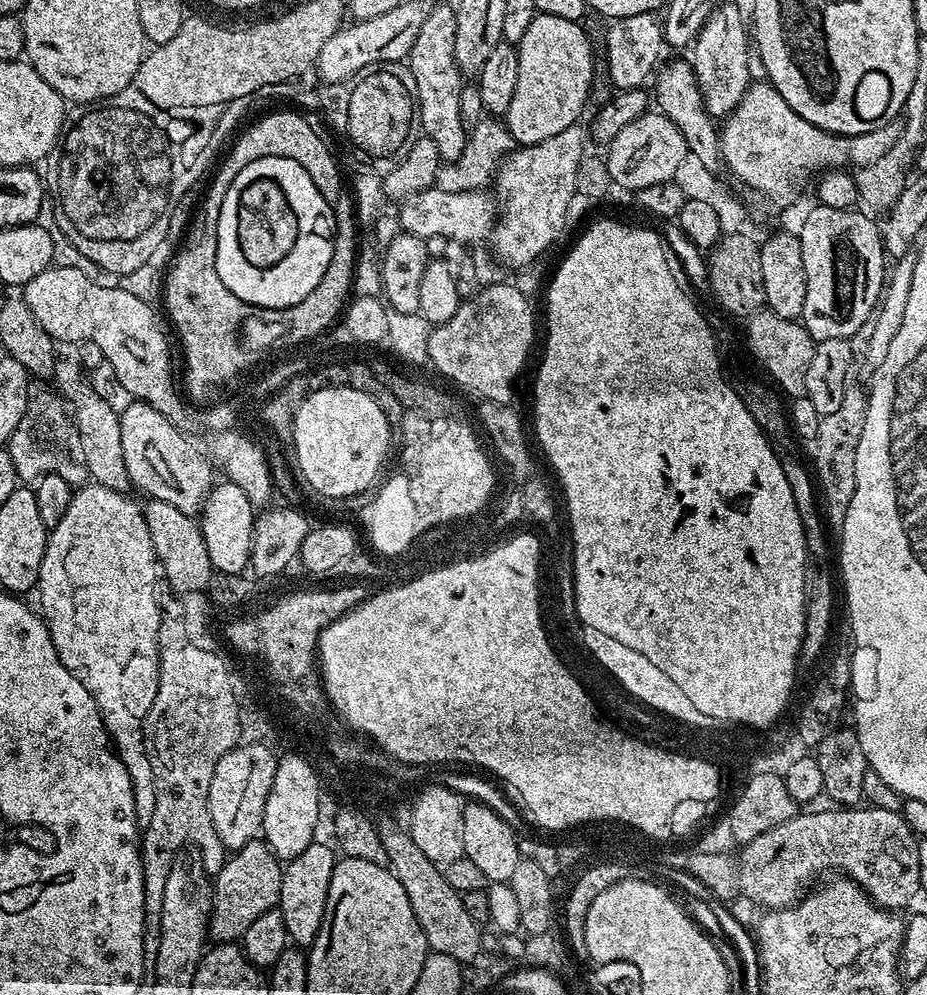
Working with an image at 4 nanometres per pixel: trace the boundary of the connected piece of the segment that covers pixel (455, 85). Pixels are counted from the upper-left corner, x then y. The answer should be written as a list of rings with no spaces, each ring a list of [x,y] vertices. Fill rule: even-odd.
[[[450,3],[433,7],[426,22],[414,38],[412,53],[406,61],[414,74],[414,86],[418,86],[420,99],[420,127],[423,135],[434,142],[441,161],[453,162],[462,154],[468,132],[459,113],[459,94],[462,87],[460,67],[454,58],[454,30],[456,29],[456,9]]]

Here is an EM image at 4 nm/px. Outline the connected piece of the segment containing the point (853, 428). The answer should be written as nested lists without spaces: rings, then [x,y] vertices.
[[[850,386],[842,398],[842,406],[838,406],[838,410],[834,414],[820,417],[818,434],[814,441],[814,447],[816,447],[814,476],[818,481],[823,503],[828,503],[826,520],[829,525],[831,525],[830,523],[833,526],[843,524],[846,510],[850,506],[850,498],[854,498],[854,454],[858,454],[858,442],[862,438],[867,409],[867,391],[863,387],[860,389]]]

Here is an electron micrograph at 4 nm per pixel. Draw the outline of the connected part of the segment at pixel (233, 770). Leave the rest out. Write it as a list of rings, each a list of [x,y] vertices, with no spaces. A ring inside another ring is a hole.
[[[237,744],[222,754],[218,766],[214,766],[214,778],[210,778],[208,809],[214,830],[226,850],[242,848],[261,835],[266,794],[270,794],[270,782],[274,782],[277,759],[277,753],[266,746]]]

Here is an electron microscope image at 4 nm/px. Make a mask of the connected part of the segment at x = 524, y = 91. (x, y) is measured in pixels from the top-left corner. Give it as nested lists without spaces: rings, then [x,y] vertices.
[[[542,12],[536,15],[534,22],[530,22],[530,27],[526,29],[526,34],[522,34],[516,53],[518,54],[518,87],[514,89],[514,98],[510,101],[510,110],[506,117],[508,129],[517,145],[523,146],[525,144],[546,142],[546,138],[554,138],[558,134],[562,134],[562,130],[566,130],[571,124],[577,123],[581,119],[580,111],[583,110],[584,104],[586,108],[586,105],[589,103],[588,91],[592,81],[592,44],[588,40],[587,34],[584,33],[583,27],[577,21],[567,20],[566,18],[554,18],[554,14]]]

